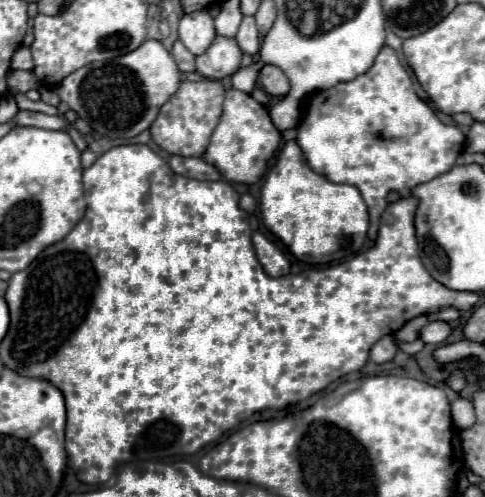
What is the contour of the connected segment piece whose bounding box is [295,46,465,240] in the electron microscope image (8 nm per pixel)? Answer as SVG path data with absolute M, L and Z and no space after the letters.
M383 46L363 76L321 90L311 98L295 142L317 174L331 182L359 188L369 208L367 236L375 240L379 216L387 208L387 194L397 190L407 198L415 184L433 180L447 172L447 168L453 168L465 146L465 136L457 126L441 122L435 112L417 98L413 82L395 50Z

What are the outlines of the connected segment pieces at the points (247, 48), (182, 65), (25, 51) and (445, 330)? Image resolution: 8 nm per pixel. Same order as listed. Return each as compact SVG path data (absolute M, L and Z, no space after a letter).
M245 16L245 18L243 18L235 40L239 42L239 48L241 48L245 54L255 56L255 54L259 52L259 32L257 32L255 18L253 18L253 16Z
M179 40L173 44L171 54L173 54L181 72L195 72L195 56Z
M21 46L21 48L15 52L15 56L13 56L13 60L11 60L11 66L13 66L13 68L19 68L19 70L31 70L31 62L33 62L33 58L31 58L29 48Z
M427 322L419 330L419 338L425 344L441 344L449 334L451 334L451 328L447 322Z

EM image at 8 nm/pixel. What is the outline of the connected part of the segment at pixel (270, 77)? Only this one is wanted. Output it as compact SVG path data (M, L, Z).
M265 66L259 74L259 82L271 96L285 96L289 92L289 80L277 66Z

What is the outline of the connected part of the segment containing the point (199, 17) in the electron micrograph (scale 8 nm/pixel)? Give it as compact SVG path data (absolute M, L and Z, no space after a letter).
M197 10L191 14L185 14L179 20L179 40L195 54L203 54L213 38L215 38L215 26L213 26L213 18L207 10Z

